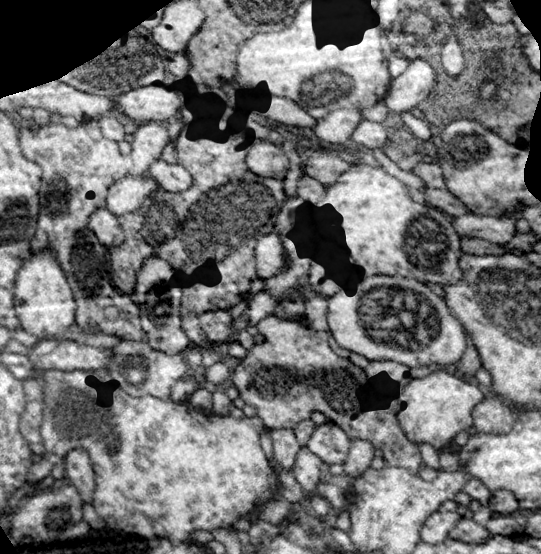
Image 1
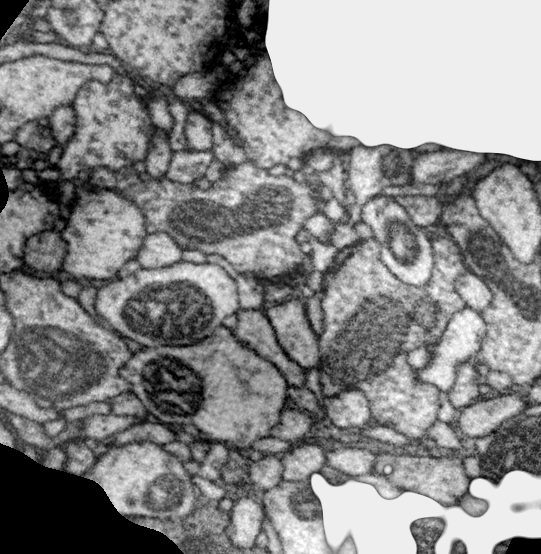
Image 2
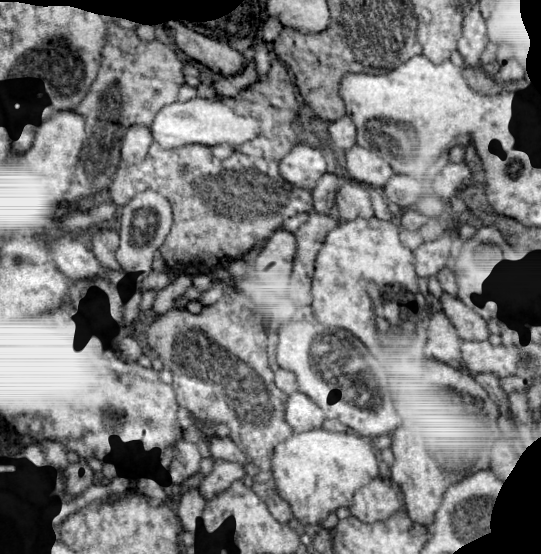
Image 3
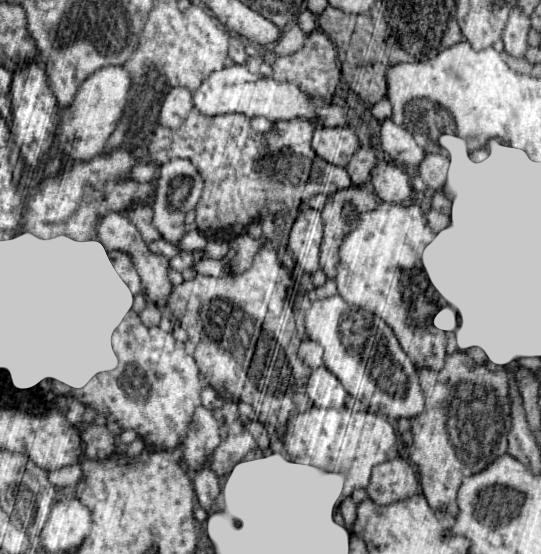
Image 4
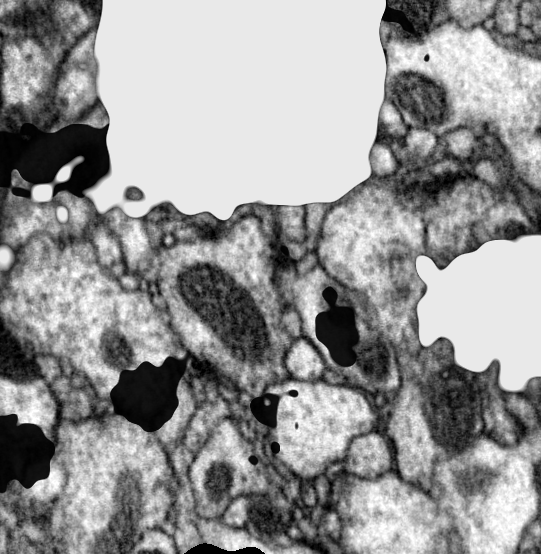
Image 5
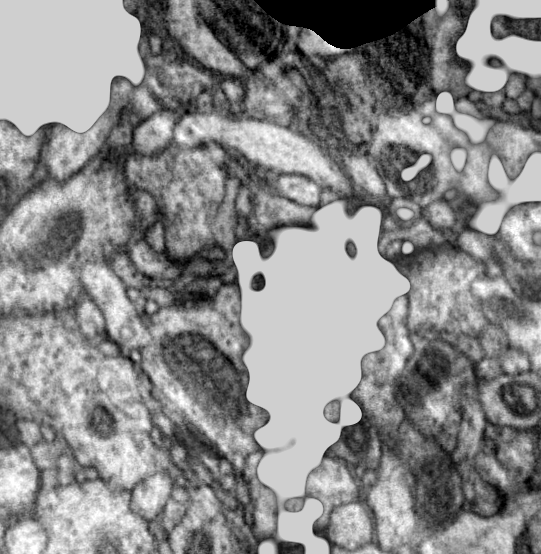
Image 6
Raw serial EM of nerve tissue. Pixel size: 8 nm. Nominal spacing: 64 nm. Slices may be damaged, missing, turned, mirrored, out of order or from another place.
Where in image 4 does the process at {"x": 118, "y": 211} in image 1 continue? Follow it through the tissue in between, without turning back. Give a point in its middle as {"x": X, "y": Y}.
{"x": 235, "y": 90}

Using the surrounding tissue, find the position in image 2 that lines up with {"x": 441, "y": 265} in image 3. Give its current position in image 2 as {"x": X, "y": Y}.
{"x": 185, "y": 454}

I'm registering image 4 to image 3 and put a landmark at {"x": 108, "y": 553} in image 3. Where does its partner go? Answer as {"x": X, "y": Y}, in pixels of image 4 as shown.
{"x": 121, "y": 517}

